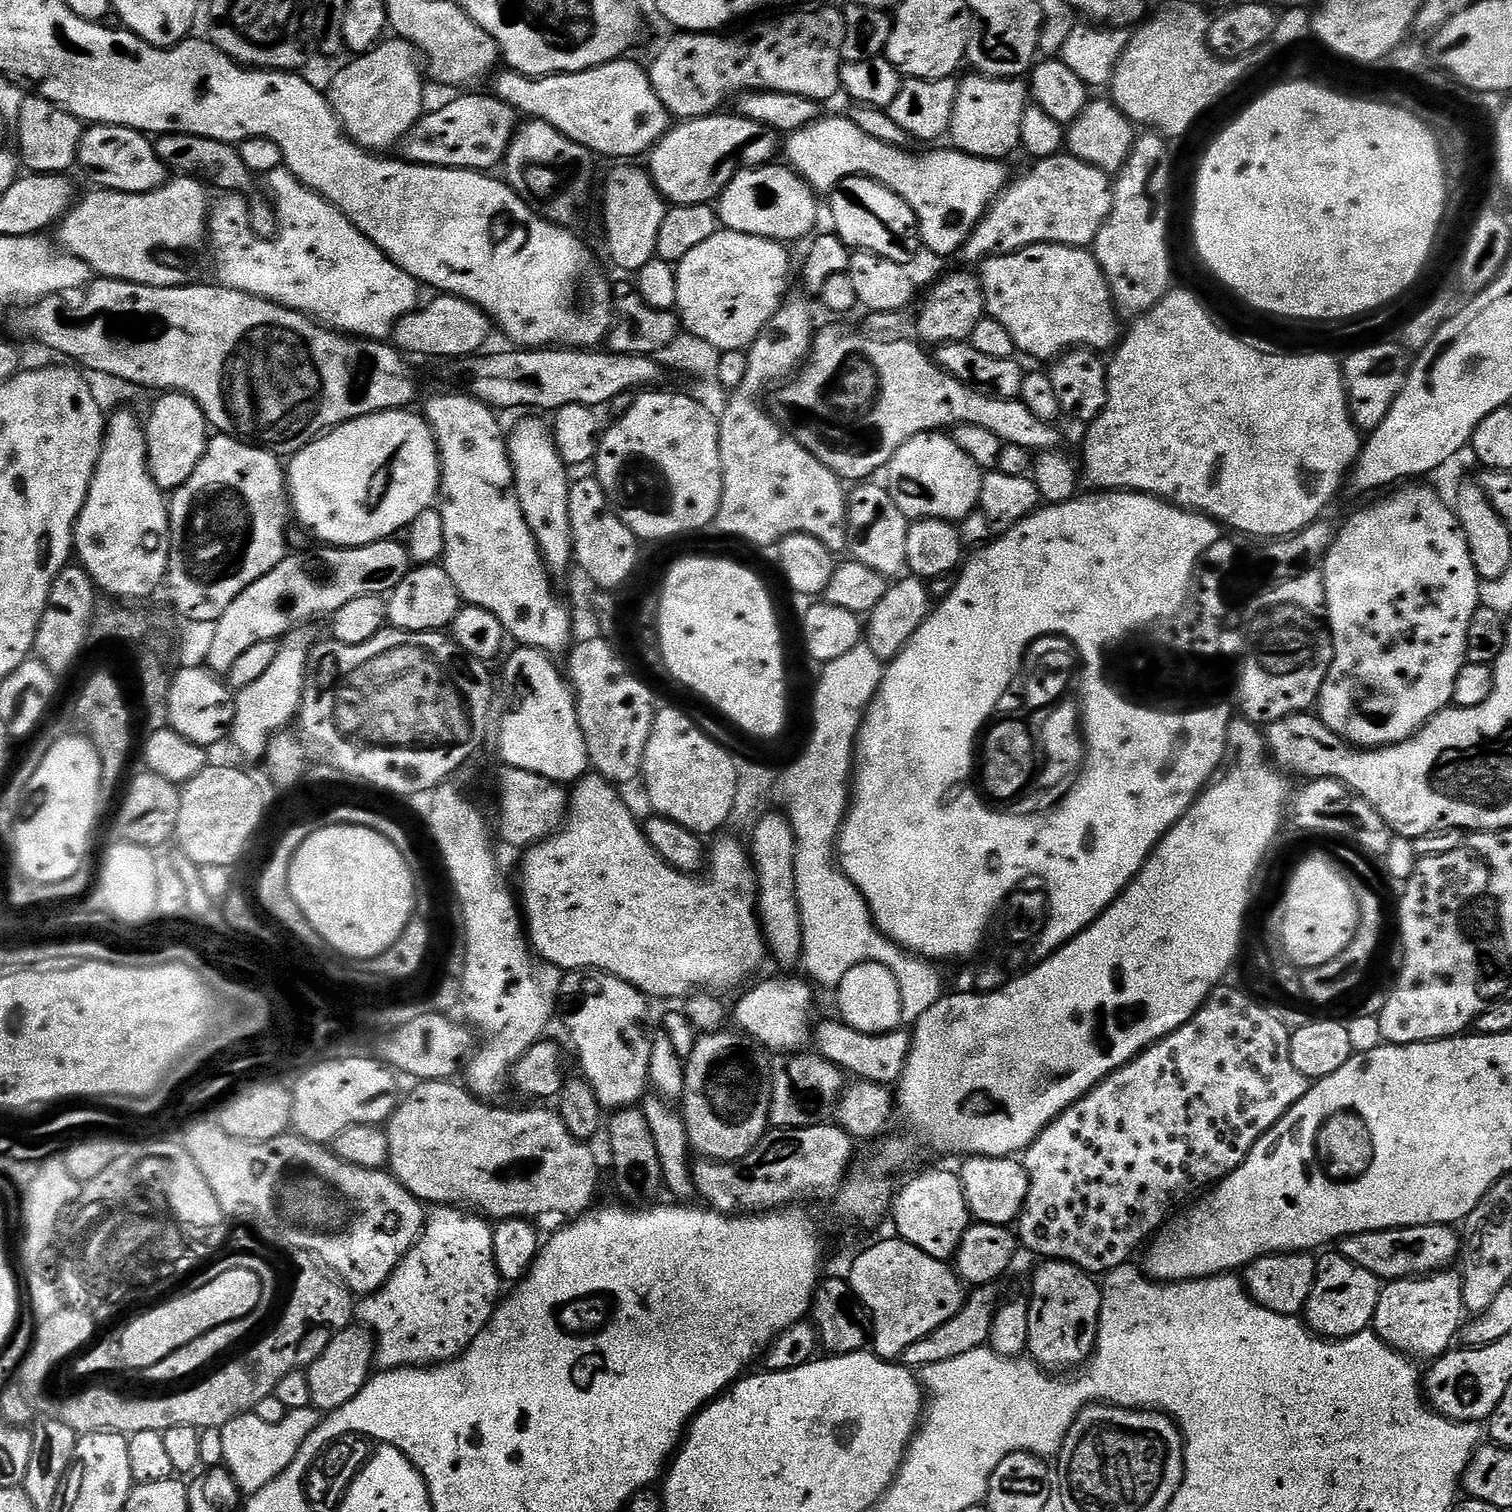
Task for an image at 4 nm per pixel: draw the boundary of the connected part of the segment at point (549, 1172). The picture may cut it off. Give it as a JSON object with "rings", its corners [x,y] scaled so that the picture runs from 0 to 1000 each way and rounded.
{"rings":[[[281,714],[274,718],[276,720],[268,728],[267,726],[263,729],[262,735],[256,741],[255,748],[258,755],[256,772],[258,773],[259,777],[262,778],[262,781],[269,787],[271,787],[271,790],[274,790],[276,794],[283,798],[309,798],[328,808],[345,804],[346,807],[352,808],[355,813],[362,816],[378,810],[392,798],[392,793],[394,791],[394,782],[397,780],[397,772],[394,771],[394,765],[389,760],[390,757],[387,755],[377,750],[374,742],[372,742],[370,735],[365,733],[364,735],[362,731],[349,731],[352,733],[344,733],[342,735],[339,733],[325,733],[323,731],[325,729],[315,726],[309,719],[304,720],[299,714]]]}

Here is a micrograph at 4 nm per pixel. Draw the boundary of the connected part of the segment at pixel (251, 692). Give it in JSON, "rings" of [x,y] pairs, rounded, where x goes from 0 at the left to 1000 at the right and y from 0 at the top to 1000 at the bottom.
{"rings":[[[194,417],[187,421],[183,428],[181,437],[176,442],[176,446],[171,451],[158,456],[155,458],[155,475],[152,482],[152,490],[164,503],[171,503],[177,497],[177,491],[181,487],[186,485],[190,478],[196,476],[201,453],[201,441],[204,437],[204,429],[208,425],[201,417]]]}

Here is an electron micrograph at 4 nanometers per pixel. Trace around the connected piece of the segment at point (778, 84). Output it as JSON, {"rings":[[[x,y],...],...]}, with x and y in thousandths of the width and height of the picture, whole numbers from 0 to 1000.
{"rings":[[[555,5],[554,5],[540,5],[538,8],[521,8],[519,11],[511,11],[509,13],[503,13],[501,16],[497,16],[495,19],[492,19],[490,21],[484,21],[482,24],[476,24],[476,21],[472,21],[450,21],[448,21],[447,24],[444,24],[437,32],[437,35],[431,40],[431,45],[428,46],[430,54],[438,67],[440,70],[442,77],[444,78],[460,78],[462,77],[470,77],[474,73],[474,71],[479,65],[486,64],[491,61],[517,61],[517,62],[530,62],[530,65],[547,67],[552,61],[556,60],[556,46],[557,44],[556,34],[558,30],[559,18],[558,12]]]}

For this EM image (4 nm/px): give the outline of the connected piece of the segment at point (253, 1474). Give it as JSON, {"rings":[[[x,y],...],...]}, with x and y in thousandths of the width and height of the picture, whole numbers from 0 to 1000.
{"rings":[[[207,931],[191,933],[187,940],[173,940],[173,938],[169,935],[156,937],[146,945],[147,970],[159,987],[170,987],[190,971],[204,949],[212,942],[212,938],[212,935]]]}

